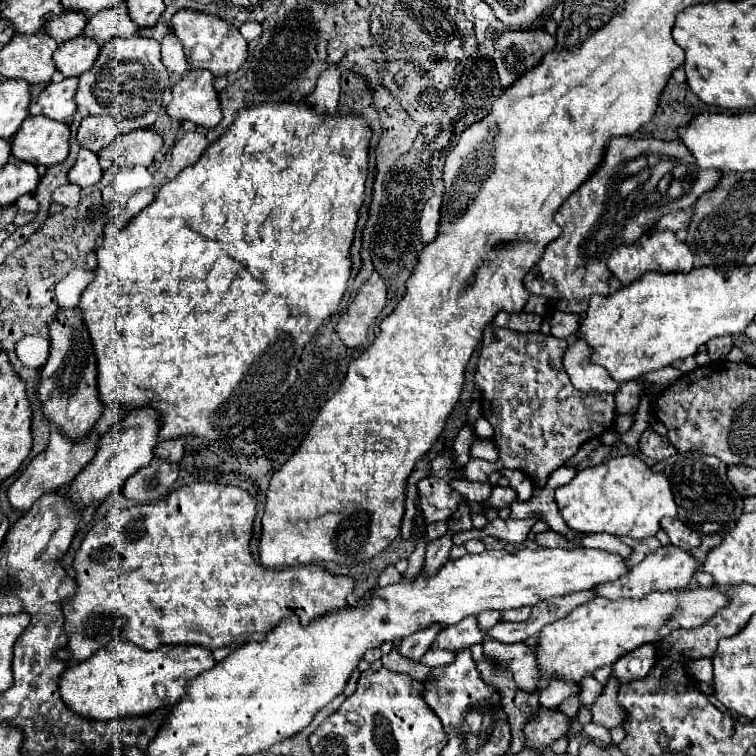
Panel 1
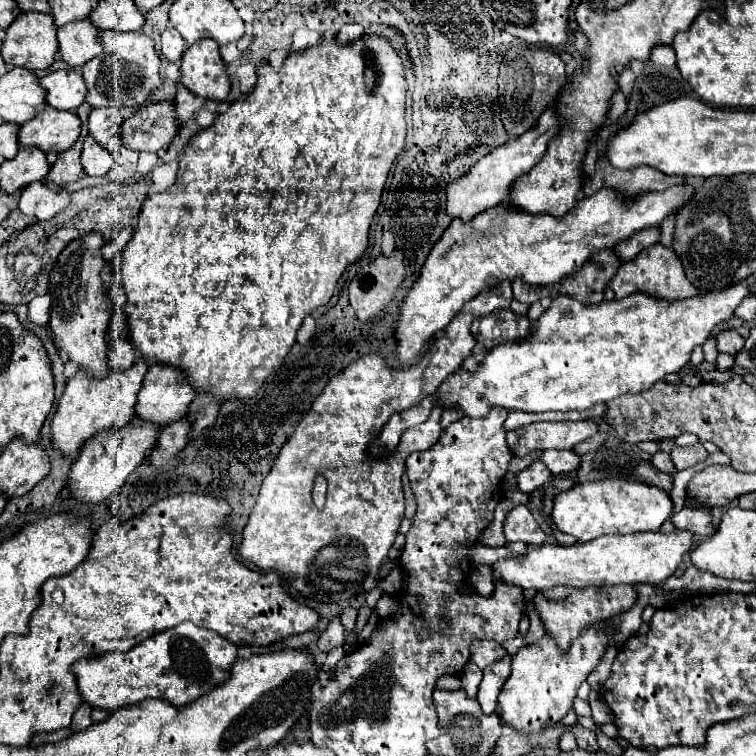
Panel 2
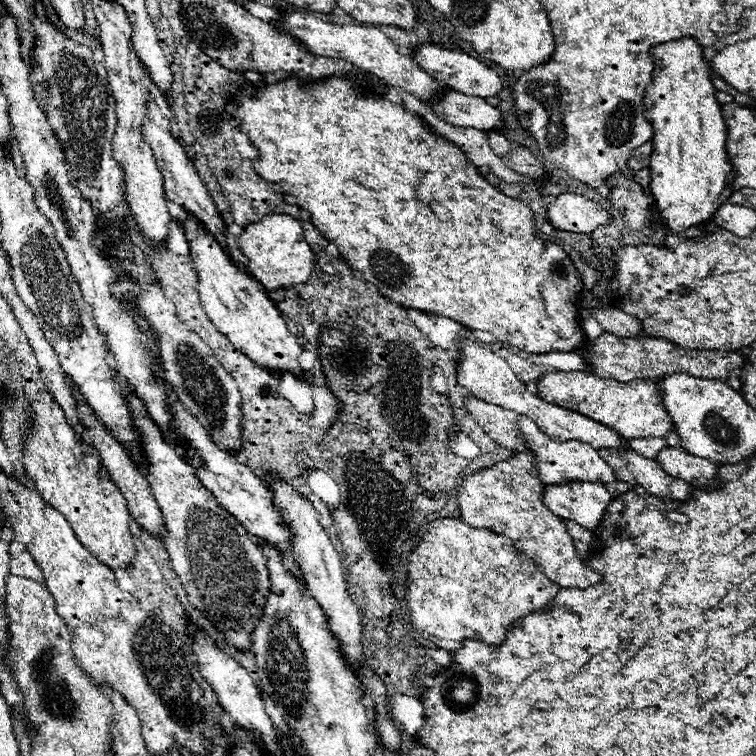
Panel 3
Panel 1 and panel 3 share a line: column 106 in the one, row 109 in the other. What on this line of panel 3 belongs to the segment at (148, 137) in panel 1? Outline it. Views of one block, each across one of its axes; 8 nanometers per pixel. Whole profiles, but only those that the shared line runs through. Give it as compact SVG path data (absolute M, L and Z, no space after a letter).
M148 94L146 98L146 120L144 120L144 126L142 126L142 136L146 140L146 144L150 144L152 152L154 152L154 158L158 160L158 168L164 176L164 192L166 192L166 198L174 204L180 204L188 214L196 216L196 220L204 226L206 232L214 234L218 242L222 242L222 246L226 246L226 238L222 234L222 228L224 228L224 220L220 216L220 212L216 210L204 182L200 180L200 176L196 174L196 168L190 164L184 148L176 142L176 138L172 136L172 126L170 126L170 118L164 116L156 104L156 96L154 94Z

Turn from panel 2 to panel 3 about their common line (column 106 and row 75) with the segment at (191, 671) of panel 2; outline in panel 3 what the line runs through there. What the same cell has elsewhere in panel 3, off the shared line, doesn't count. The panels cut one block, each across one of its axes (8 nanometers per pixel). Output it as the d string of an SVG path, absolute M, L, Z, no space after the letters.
M682 38L668 44L654 46L650 50L650 58L654 60L654 76L650 88L644 92L644 116L650 120L650 126L654 128L652 136L652 154L650 154L650 194L654 198L654 204L664 218L666 226L672 228L672 232L684 232L692 226L704 226L706 222L712 222L714 212L726 202L726 198L732 194L732 182L734 170L730 166L724 142L726 142L726 124L720 112L720 104L716 102L716 88L710 80L710 66L702 58L702 48L694 38Z

